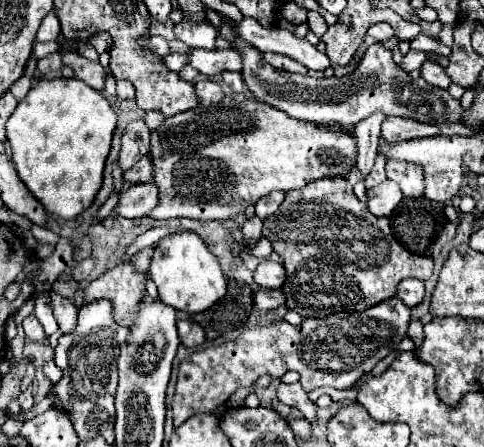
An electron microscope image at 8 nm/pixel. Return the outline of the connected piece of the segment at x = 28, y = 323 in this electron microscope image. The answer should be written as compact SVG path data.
M27 316L23 320L23 330L25 330L25 336L33 342L45 342L47 340L47 334L43 332L43 326L37 322L35 316Z

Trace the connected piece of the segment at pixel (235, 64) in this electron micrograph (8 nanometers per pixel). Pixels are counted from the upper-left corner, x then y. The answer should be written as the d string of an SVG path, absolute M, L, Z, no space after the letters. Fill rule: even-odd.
M193 48L189 50L189 64L203 76L215 78L225 70L241 70L241 56L235 48L231 50L205 50Z

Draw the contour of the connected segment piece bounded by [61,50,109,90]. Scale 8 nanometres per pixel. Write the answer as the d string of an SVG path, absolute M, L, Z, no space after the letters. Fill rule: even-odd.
M77 50L61 52L61 60L65 66L69 66L75 72L75 78L83 80L85 84L89 84L95 90L103 90L103 78L109 70L105 70L99 62L89 62Z

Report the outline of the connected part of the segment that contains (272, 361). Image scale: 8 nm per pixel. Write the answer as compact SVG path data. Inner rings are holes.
M397 298L383 300L365 312L351 316L333 314L327 318L305 318L301 326L291 326L285 320L275 322L267 328L245 330L239 338L207 348L187 356L179 366L179 380L173 398L175 426L193 414L213 412L217 406L227 402L227 398L239 386L253 386L253 382L269 374L281 378L287 370L297 370L301 374L301 386L311 392L319 386L351 388L363 372L369 372L379 360L383 360L395 346L407 336L411 322L411 308Z

